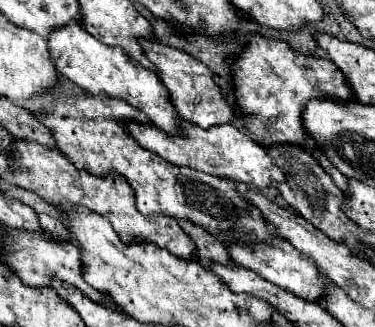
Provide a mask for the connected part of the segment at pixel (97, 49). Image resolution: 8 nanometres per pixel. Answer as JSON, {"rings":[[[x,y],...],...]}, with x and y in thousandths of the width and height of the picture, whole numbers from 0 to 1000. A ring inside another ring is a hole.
{"rings":[[[187,70],[139,95],[128,125],[133,168],[149,193],[149,211],[181,235],[192,254],[219,266],[240,291],[277,291],[288,303],[331,303],[341,321],[384,339],[405,382],[432,394],[448,413],[480,413],[480,352],[459,327],[448,303],[448,278],[437,278],[437,254],[416,242],[411,217],[384,211],[368,187],[347,180],[320,144],[293,144],[267,131],[256,113],[235,107],[208,70]]]}

